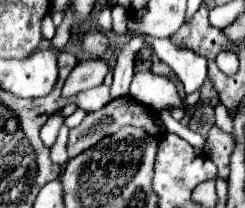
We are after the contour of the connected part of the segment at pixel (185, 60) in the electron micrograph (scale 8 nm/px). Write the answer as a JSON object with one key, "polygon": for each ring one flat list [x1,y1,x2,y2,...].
{"polygon":[[144,35,144,41,148,47,154,49,154,53,158,55,160,61,168,63,174,69,178,79,184,83,186,95,190,95,202,87,202,83,206,79,206,59,204,57,174,45,170,39,158,39,158,37]]}

